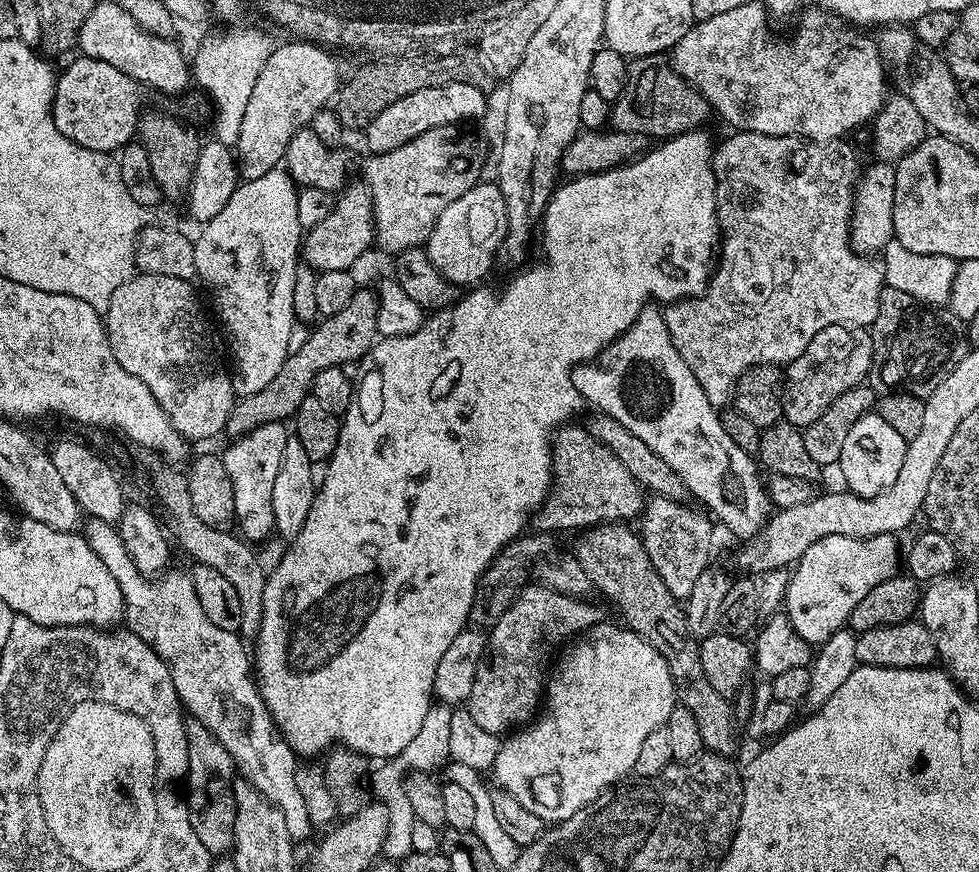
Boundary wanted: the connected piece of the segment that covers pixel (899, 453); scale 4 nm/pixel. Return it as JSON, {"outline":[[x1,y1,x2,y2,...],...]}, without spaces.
{"outline":[[876,411,866,413,854,426,850,426,850,434,846,434,846,442,842,442,842,454,837,460,837,467,846,482,845,487,860,497,874,497,884,492,902,470,902,458,906,458,908,441,885,422]]}

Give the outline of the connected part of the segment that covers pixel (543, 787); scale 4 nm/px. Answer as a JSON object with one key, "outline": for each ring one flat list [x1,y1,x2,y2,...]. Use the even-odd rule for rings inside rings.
{"outline":[[607,622,593,624,587,632,579,638,573,639,559,653,559,656,561,655,560,661,558,661,558,656,546,680,546,691,542,696,542,711,527,726,513,731,507,737,509,740,500,744,497,757,494,758,490,772,491,775,496,775,497,782,502,786,500,788,509,796,514,797,518,803,521,803,530,814,537,815,545,822,559,822,578,814,578,810,582,810,587,804,593,804,599,796,604,795,613,786,621,783,632,772,634,762,638,762,638,750,642,750,642,742,646,742,648,735,661,731,670,718,673,708,677,707,678,701,674,682,670,678,670,670,662,656,631,628,617,624,607,624]]}

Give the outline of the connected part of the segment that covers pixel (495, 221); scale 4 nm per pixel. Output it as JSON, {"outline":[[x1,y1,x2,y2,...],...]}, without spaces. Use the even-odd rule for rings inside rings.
{"outline":[[481,182,474,185,470,190,466,190,466,194,462,194,462,198,458,198,454,202,450,202,450,206,446,206,446,210,442,210,442,214,438,214,438,222,434,226,434,230,428,235,428,243,426,245,426,251,428,254,429,262,435,266,444,276,447,278,450,284,457,286,476,286,481,283,480,280,488,271,492,268,492,260,494,264,494,257,500,251,500,243,504,241,504,235,508,233,508,219,506,218,506,202,502,198,499,187,495,183,487,184,487,182]]}

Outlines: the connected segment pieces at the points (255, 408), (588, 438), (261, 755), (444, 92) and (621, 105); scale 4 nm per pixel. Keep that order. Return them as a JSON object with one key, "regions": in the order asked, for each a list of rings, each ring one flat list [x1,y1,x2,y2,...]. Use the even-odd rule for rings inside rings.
{"regions":[[[358,290,354,298,350,298,350,306,346,310,338,310,338,314,323,317,307,333,304,343,298,350,289,352,286,362,282,362,282,370,274,374,274,378,258,394,250,394,237,399,232,405,232,413,226,429,229,437,244,436,250,430,262,426,266,422,284,422,295,417,298,406,311,393,312,379,322,370,355,365,363,360,378,339,376,329,377,293,370,290]],[[570,422,556,429,552,438,552,486,548,497,543,500,531,517,530,524,536,532,557,534,556,532,576,532,596,527,598,524,632,522,643,513,646,503,645,493,638,481,618,462,609,448,602,446,588,433,587,427]],[[89,519,82,535,118,582,118,590,122,590,127,627,167,662,183,711,218,738,226,754,230,754,233,769,240,771,239,775,279,810,293,841,306,839,314,826,310,814,306,814,306,798,302,798,296,782,298,757,272,721,254,679,254,664,249,649,244,649,245,641,206,618,202,602,194,594,191,575,168,570,159,577,160,584,152,584,156,582,134,566,119,531,105,520]],[[450,82,450,86,430,86,426,90,414,90,398,101,390,103,381,113,367,124,368,152,389,152,398,150,406,142,418,138,418,134,426,134,426,130,434,130,447,124,463,125,463,120,476,120,484,112,488,100,485,89,479,83,467,85,463,82]],[[664,54,655,56,637,56,627,61,627,76,621,96,611,105,610,124,615,131,642,134,649,138,667,138,680,136,684,132,693,132,705,127,704,119,711,117,713,110,702,98,696,88,691,88,687,82,672,69,669,57]]]}

